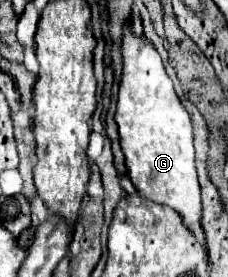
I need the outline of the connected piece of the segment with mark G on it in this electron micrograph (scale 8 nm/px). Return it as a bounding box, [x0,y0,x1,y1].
[116,26,202,230]

